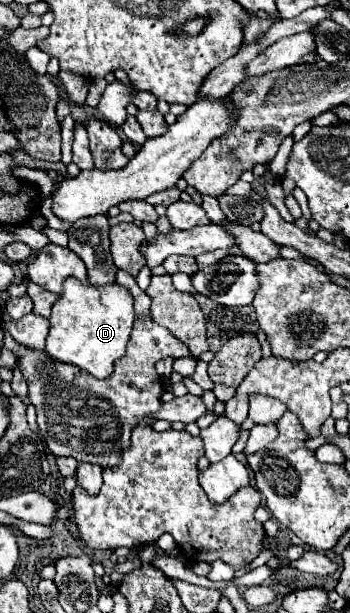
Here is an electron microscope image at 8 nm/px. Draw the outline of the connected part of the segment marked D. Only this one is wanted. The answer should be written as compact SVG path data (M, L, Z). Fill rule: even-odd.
M66 279L64 293L52 307L46 353L52 359L86 369L96 379L106 379L112 373L114 361L126 353L134 317L132 295L124 287L118 287L118 283L94 287L84 285L78 279Z

